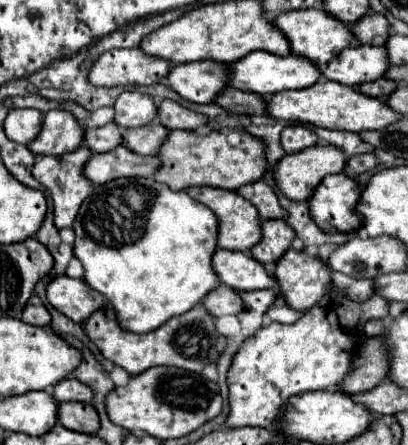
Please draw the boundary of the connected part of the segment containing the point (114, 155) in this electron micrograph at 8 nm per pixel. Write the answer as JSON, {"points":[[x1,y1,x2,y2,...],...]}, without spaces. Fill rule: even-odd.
{"points":[[120,145,114,151,92,155,86,163,84,175,94,183,106,183,118,177,152,177,160,169,156,155,138,155]]}

